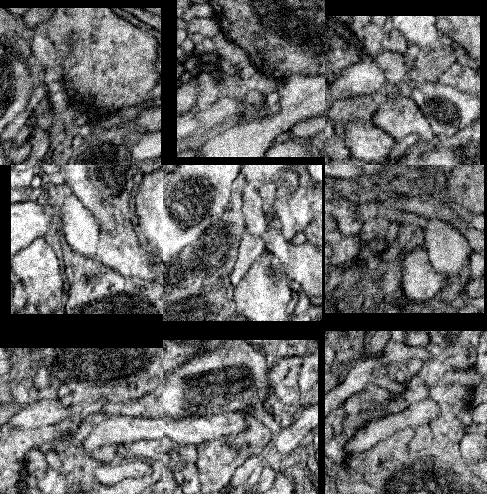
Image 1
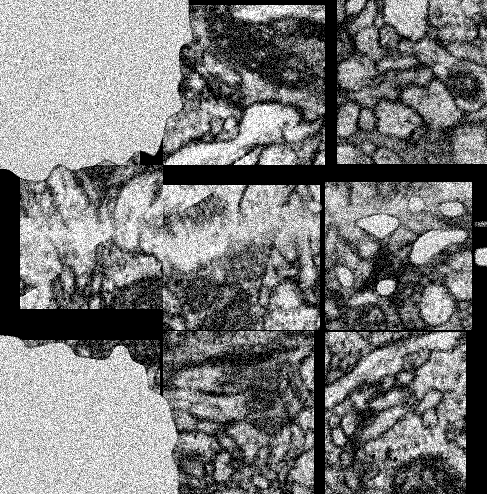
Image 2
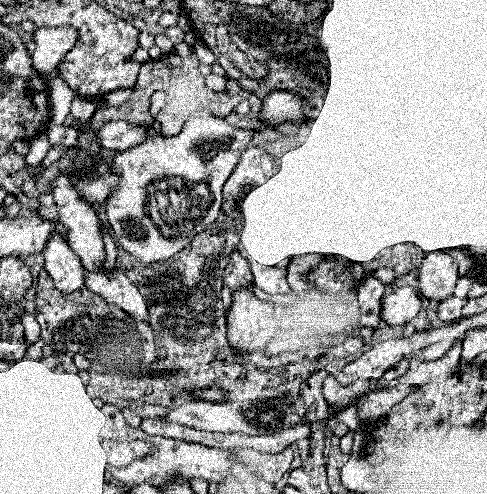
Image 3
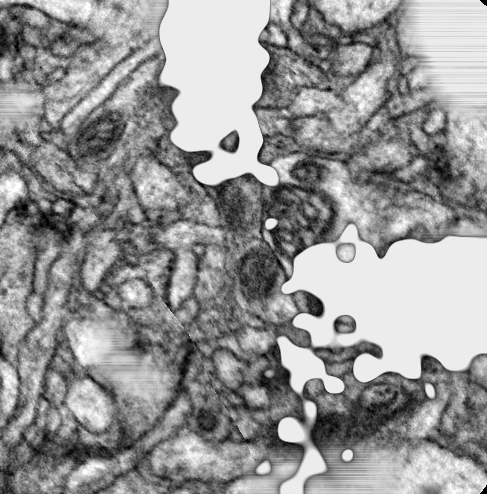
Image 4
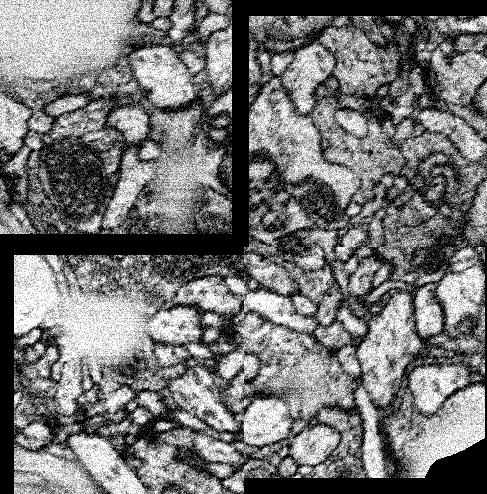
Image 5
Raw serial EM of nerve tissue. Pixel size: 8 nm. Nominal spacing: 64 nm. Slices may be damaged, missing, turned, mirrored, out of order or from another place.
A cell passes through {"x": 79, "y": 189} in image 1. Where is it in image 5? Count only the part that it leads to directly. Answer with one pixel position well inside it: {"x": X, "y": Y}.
{"x": 173, "y": 131}

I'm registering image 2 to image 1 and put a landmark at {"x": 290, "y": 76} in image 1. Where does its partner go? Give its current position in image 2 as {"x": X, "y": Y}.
{"x": 247, "y": 100}

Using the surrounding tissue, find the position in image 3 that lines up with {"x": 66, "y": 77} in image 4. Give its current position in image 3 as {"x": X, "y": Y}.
{"x": 248, "y": 478}

